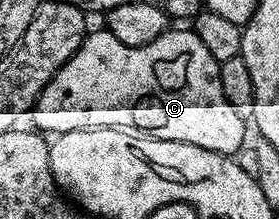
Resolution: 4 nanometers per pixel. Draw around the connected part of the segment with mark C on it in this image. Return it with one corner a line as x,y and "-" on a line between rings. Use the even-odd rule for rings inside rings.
106,29
99,31
92,30
87,38
83,40
79,47
79,52
73,57
69,57
69,61
65,61
65,65
61,65
61,69
49,81
49,85
39,94
39,99
35,102
35,106
29,112
29,119
32,119
34,126
40,132
48,133
58,137
69,133
70,131
80,131
81,129
97,129
98,127
121,127
136,133
142,133
144,136
153,139
164,139
165,141
181,141
182,143
192,143
201,149
209,149
216,151
222,155
234,156
236,152
244,146
243,138
247,135
247,127
245,117
237,109
233,109
233,105
229,105
229,101
225,101
225,93
221,89
221,81
219,80
219,62
213,57
213,53
209,53
209,49
205,49
205,45
201,45
201,37
195,35
194,30
175,31
168,29
161,37
157,37
157,41
149,41
149,45
141,45
140,47
130,47
129,45
121,45
121,41
117,41
117,37
113,37
113,33
109,33

